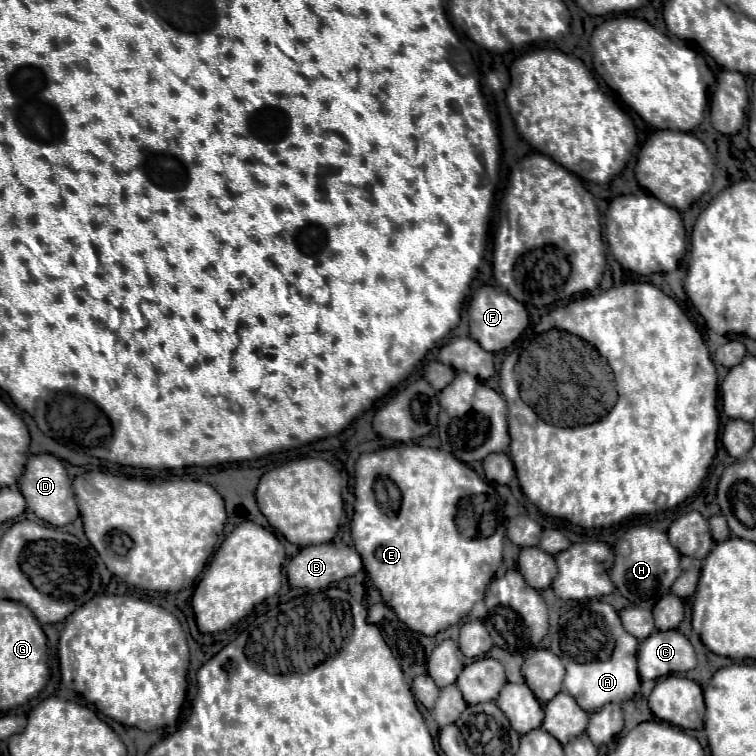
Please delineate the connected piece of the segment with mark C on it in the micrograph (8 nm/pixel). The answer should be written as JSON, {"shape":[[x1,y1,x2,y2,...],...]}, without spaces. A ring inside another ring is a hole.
{"shape":[[655,631,641,641,637,659,641,679,685,673,697,665,693,645,679,631]]}

